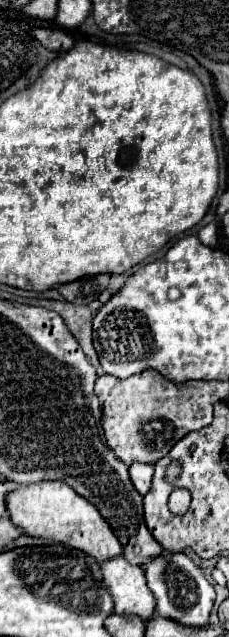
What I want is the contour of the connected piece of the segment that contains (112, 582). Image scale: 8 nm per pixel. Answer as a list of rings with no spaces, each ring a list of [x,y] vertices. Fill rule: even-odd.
[[[110,559],[102,563],[104,583],[112,593],[114,611],[122,617],[140,617],[150,621],[156,613],[156,601],[146,585],[144,569],[130,565],[126,559]]]

